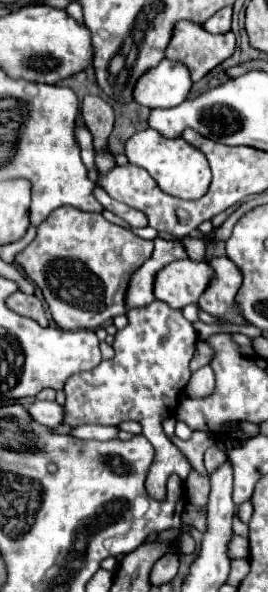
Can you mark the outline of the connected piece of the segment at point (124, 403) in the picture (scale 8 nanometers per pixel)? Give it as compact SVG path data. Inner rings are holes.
M151 302L139 310L129 310L127 312L127 320L129 324L123 330L117 330L115 334L115 358L101 362L99 366L95 366L89 372L79 372L73 374L67 382L65 382L65 394L67 394L67 402L65 402L65 424L71 426L83 426L83 424L103 424L103 426L117 426L121 422L127 420L135 420L143 426L143 434L145 438L153 444L155 448L155 460L151 464L149 476L147 476L147 494L151 494L151 498L155 498L157 502L163 502L165 498L165 484L167 478L171 474L177 474L181 480L187 478L191 464L185 458L185 454L165 436L163 432L163 420L173 416L177 412L179 400L181 400L181 392L185 388L185 384L191 378L191 370L189 370L189 362L195 356L195 342L199 340L193 324L189 320L185 320L181 310L171 310L171 306L167 306L165 302Z

